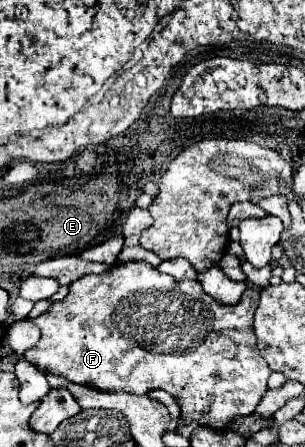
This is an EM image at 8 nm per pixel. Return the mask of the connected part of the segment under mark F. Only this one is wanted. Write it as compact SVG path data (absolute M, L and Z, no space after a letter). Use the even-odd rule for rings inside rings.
M146 262L114 264L108 272L88 274L74 282L64 300L52 304L44 314L34 318L34 324L42 330L42 338L36 346L26 350L24 356L38 368L50 366L50 370L58 370L58 374L66 374L66 378L74 378L74 382L90 382L90 386L98 386L98 390L130 390L130 394L148 394L154 388L168 390L180 402L184 424L196 420L202 426L224 430L230 426L232 418L252 414L268 390L270 368L258 354L252 326L258 300L260 290L248 288L238 304L224 306L206 294L198 280L174 280ZM146 290L174 290L174 294L190 294L190 298L198 298L198 302L210 306L210 334L206 334L206 342L202 342L202 370L198 370L198 350L186 350L186 354L154 354L154 350L146 350L146 346L138 346L138 342L130 342L130 338L118 334L118 326L114 326L114 310L118 310L118 302L130 298L130 294L146 294Z

